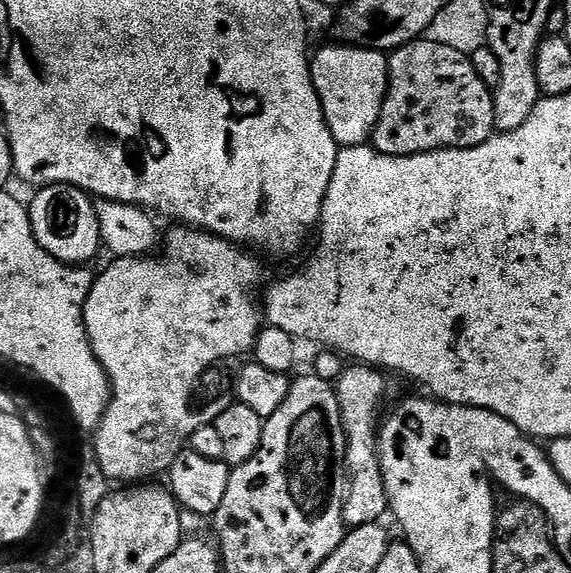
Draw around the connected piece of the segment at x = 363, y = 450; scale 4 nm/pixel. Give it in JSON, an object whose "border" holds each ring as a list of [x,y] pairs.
{"border":[[[359,362],[345,367],[343,372],[334,381],[338,406],[342,414],[344,423],[344,433],[346,434],[346,462],[348,463],[348,497],[344,503],[344,523],[349,529],[361,528],[367,524],[380,524],[383,516],[386,517],[390,512],[386,486],[382,478],[380,469],[380,454],[378,451],[378,433],[382,423],[382,411],[380,412],[380,403],[384,400],[384,395],[388,392],[389,377],[379,368],[371,367]]]}

